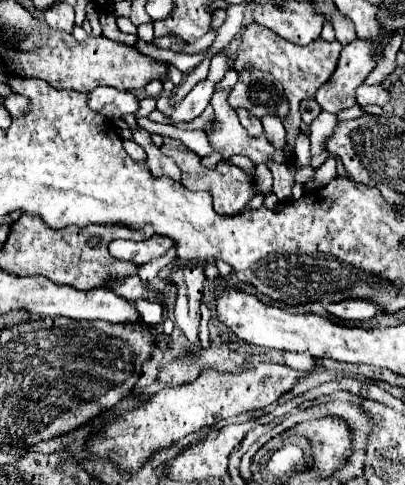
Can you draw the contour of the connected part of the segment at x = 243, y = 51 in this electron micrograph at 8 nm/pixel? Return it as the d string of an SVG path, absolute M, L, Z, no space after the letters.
M250 23L246 27L246 31L242 33L242 43L238 49L238 57L234 61L236 71L260 69L260 71L284 75L284 79L280 79L280 83L284 85L284 93L288 95L288 101L290 101L290 115L283 125L286 129L287 144L292 148L301 126L300 101L314 99L318 87L322 87L334 73L340 51L342 51L342 45L338 41L328 43L324 39L316 39L304 47L296 45L296 43L288 43L288 39L280 39L280 35L276 35L274 31L268 31L268 27L260 27L260 23Z

